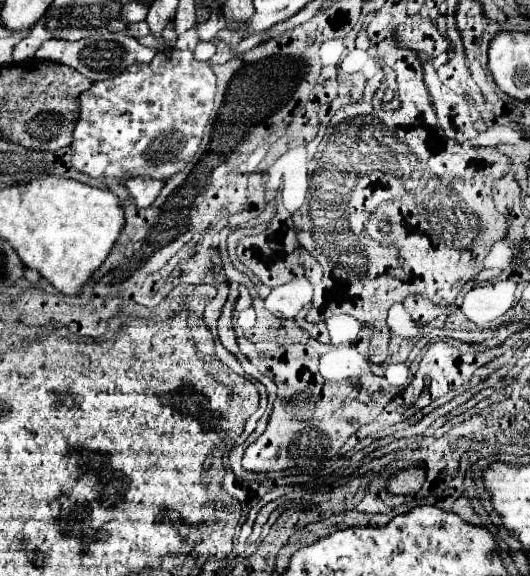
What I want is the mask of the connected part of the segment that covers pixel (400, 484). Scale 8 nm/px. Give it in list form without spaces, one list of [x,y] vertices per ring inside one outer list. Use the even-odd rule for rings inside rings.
[[[412,467],[388,481],[388,491],[394,495],[414,495],[422,487],[426,479],[426,473],[422,467]]]

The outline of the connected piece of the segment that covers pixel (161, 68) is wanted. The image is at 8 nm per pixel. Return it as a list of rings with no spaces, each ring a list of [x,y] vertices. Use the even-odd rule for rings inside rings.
[[[168,47],[158,51],[148,65],[130,65],[120,75],[92,83],[90,89],[78,95],[78,119],[72,133],[72,167],[80,173],[86,173],[94,179],[98,177],[152,177],[168,179],[188,165],[194,157],[200,141],[202,129],[208,121],[208,115],[214,105],[216,93],[216,75],[208,63],[196,61],[192,51],[180,51]]]

